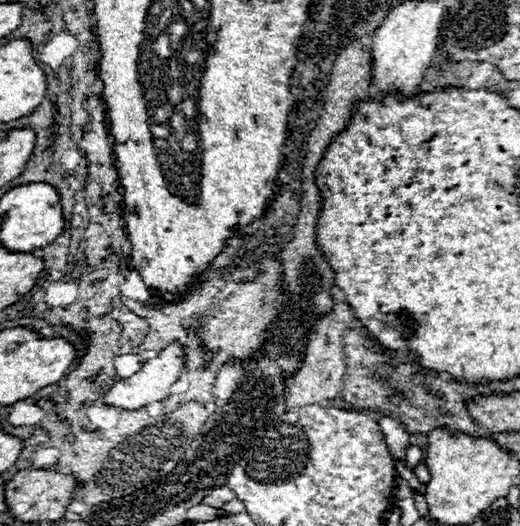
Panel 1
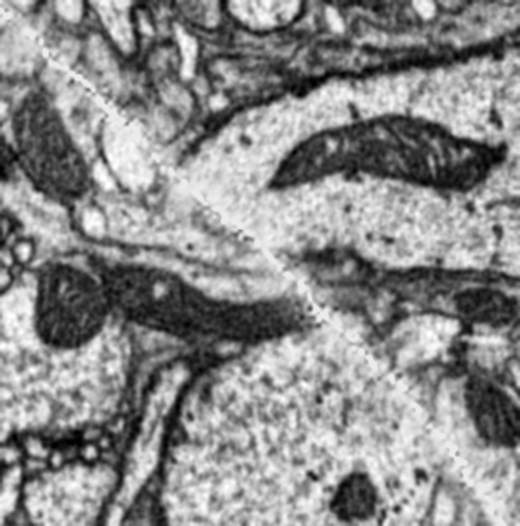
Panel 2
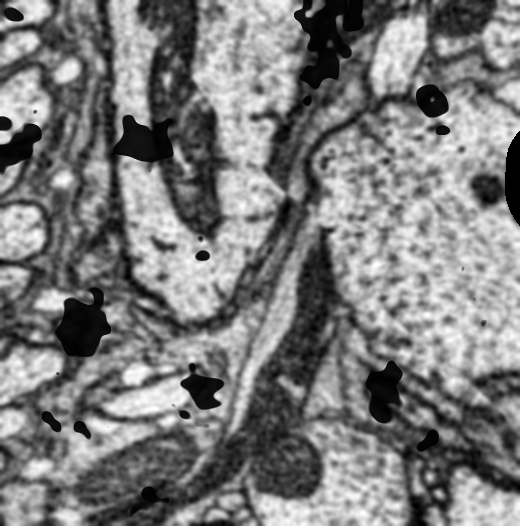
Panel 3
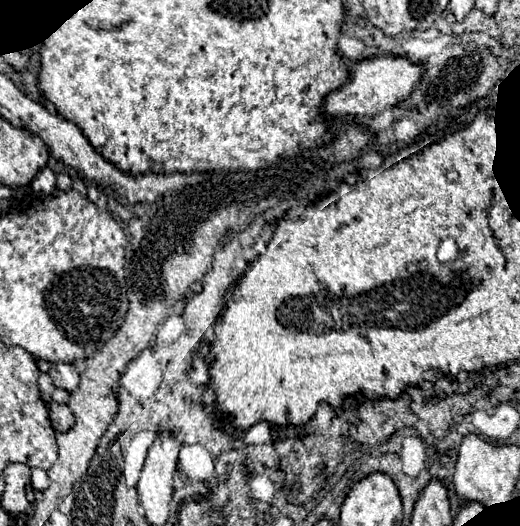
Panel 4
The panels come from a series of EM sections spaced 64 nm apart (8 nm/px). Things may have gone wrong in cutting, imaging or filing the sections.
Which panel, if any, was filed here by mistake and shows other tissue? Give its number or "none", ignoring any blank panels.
none

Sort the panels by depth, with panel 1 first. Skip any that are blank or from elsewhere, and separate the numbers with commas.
1, 3, 2, 4

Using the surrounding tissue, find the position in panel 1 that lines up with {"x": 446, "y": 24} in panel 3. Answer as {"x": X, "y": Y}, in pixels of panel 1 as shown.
{"x": 453, "y": 38}

